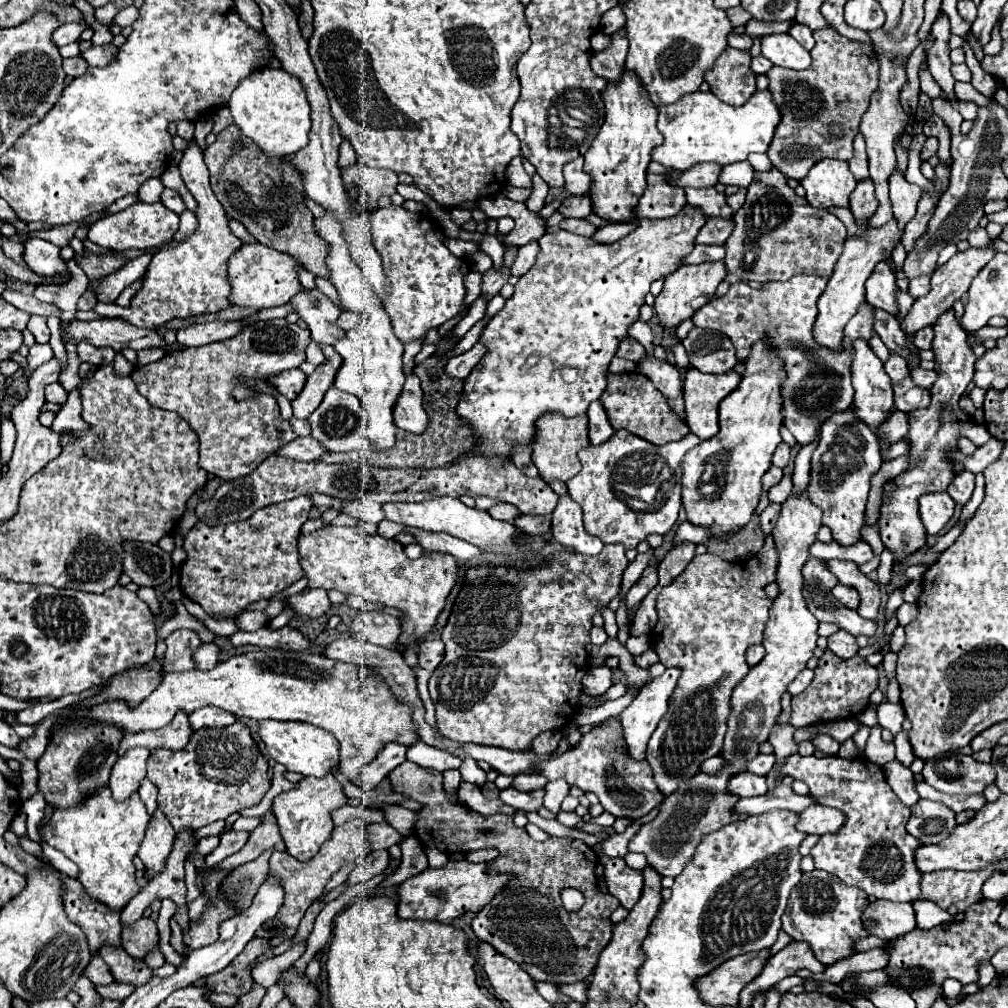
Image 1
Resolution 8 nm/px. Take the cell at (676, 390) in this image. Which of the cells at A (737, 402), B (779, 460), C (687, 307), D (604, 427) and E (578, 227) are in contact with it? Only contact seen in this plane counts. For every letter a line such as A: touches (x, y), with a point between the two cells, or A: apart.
A: apart
B: apart
C: apart
D: apart
E: apart

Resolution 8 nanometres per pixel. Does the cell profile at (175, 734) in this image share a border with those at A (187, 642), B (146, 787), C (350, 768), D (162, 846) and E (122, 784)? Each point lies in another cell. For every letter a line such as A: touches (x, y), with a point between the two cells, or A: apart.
A: apart
B: apart
C: touches (158, 728)
D: apart
E: touches (135, 746)

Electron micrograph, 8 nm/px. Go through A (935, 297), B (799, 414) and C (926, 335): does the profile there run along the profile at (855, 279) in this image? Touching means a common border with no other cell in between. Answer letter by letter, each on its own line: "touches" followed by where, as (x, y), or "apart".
A: apart
B: touches (843, 328)
C: apart

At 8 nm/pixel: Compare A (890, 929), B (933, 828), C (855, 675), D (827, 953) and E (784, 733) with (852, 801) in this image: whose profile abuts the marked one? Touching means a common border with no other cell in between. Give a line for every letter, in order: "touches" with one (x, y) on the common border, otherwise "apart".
A: touches (894, 901)
B: touches (908, 831)
C: apart
D: touches (842, 880)
E: touches (787, 758)

